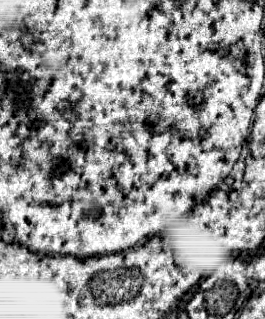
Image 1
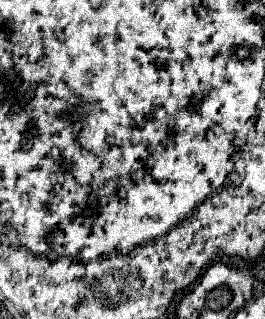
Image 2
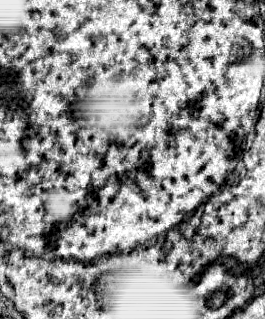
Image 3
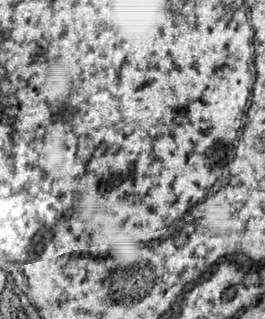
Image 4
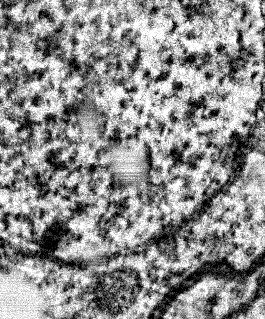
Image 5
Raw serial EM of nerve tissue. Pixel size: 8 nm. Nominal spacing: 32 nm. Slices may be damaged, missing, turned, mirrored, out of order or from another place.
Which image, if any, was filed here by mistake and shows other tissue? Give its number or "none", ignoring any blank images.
none

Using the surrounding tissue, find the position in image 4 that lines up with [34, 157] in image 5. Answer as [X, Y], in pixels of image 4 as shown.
[20, 164]

